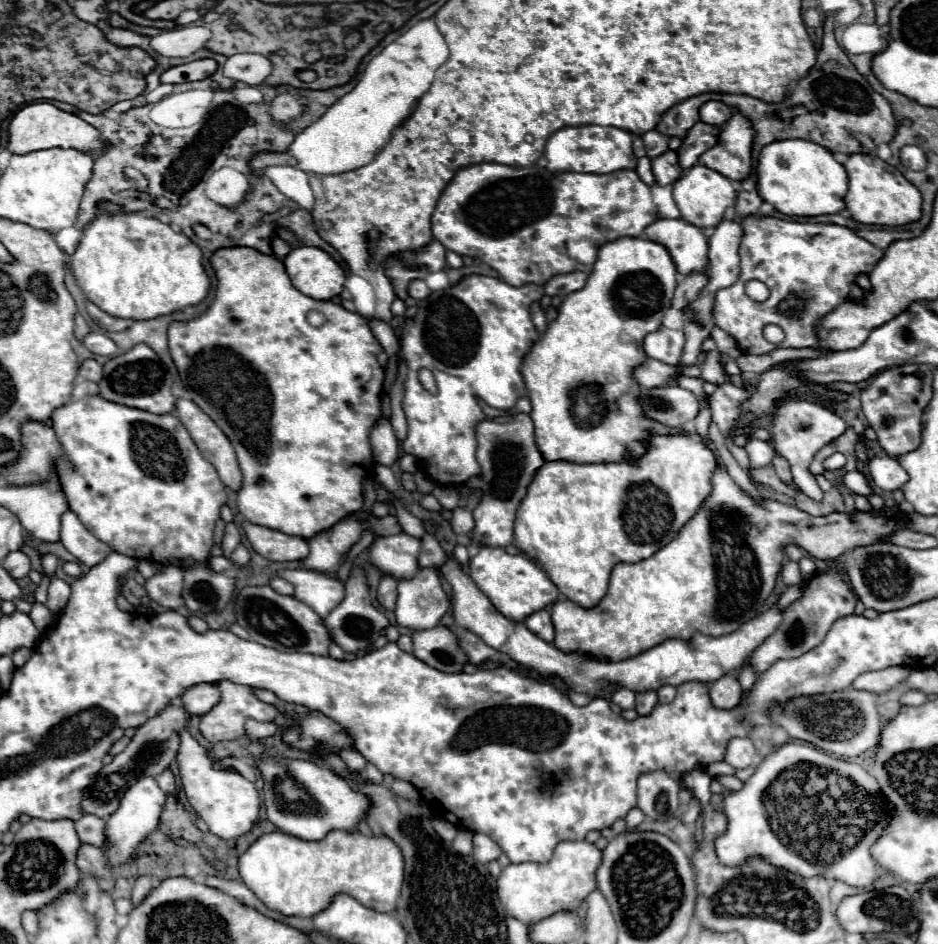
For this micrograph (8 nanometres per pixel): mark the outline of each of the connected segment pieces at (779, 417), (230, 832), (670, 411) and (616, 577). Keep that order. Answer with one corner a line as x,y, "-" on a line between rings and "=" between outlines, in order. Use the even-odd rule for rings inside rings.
780,399
776,403
774,413
770,415
770,445
790,463
792,479
798,485
798,489
814,501
820,501
824,497
824,491
818,487
816,475
810,473
810,461
826,443
838,439
846,431
846,427
848,425
844,423
844,419
840,419
836,413
832,413
820,403
812,403
806,399
=
184,729
180,731
180,751
178,751
178,765
180,765
180,783
186,791
186,797
196,815
200,815
208,829
222,837
222,839
236,839
252,829
260,813
260,797
248,779
244,779
236,771
218,771
214,769
212,761
208,759
206,751
198,745
198,741
=
678,385
642,391
638,403
648,419
670,427
688,425
700,411
698,397
=
720,461
716,463
710,483
710,495
668,545
638,563
622,561
614,565
610,575
610,589
596,607
582,609
572,601
558,601
552,605
550,613
555,630
554,645
558,649
586,651
598,659
628,659
630,655
638,655
666,639
690,639
694,631
702,631
704,635
726,635
762,611
762,605
766,605
766,599
776,585
776,575
780,571
786,545
796,543
804,547
814,559
838,559
854,547
872,545
874,541
880,541
884,535
902,527
892,519
860,511
852,517
846,513
812,517
796,507
792,507
792,517
806,517
810,527
780,521
780,517
784,517
784,507
778,509
770,501
756,501
746,495
726,473

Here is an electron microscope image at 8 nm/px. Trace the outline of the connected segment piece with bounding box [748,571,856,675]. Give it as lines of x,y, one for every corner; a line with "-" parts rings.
834,571
828,573
814,573
808,581
808,587
804,591
804,595
794,601
786,613
784,613
784,621
782,625
774,631
774,635
770,635
766,639
766,643
762,643
762,647
758,647
750,659
748,665
754,669
756,675
764,673
772,663
780,661
780,659
792,659
792,657
800,657
802,653
814,649
818,643
822,643
822,639
826,637
830,625
846,615
852,615
856,607
856,597
854,591
842,581
842,577

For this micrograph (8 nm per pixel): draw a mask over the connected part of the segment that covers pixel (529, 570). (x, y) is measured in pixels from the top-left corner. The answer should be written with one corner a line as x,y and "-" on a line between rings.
480,547
480,551
470,559
468,573
480,591
494,603
494,607
506,615
506,619
514,621
524,621
534,611
550,607
558,595
558,589
548,579
548,575
528,557
510,555
502,547

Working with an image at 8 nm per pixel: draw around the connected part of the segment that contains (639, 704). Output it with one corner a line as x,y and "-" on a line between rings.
646,691
646,693
636,695
636,713
638,715
648,715
654,707
656,707
656,693
654,691

